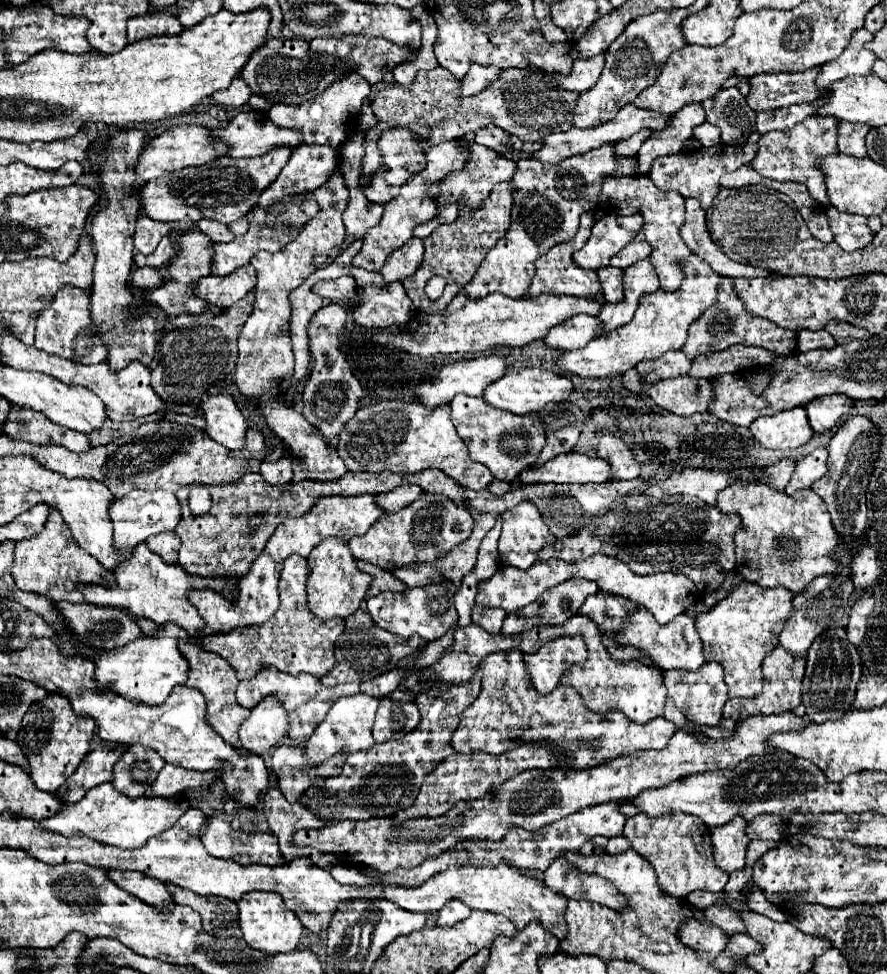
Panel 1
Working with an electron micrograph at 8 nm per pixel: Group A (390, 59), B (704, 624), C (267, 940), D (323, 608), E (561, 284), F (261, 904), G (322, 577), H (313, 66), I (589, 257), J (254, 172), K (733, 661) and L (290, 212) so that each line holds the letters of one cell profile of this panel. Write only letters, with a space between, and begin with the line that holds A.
A
B K
C F
D G
E
H
I
J
L

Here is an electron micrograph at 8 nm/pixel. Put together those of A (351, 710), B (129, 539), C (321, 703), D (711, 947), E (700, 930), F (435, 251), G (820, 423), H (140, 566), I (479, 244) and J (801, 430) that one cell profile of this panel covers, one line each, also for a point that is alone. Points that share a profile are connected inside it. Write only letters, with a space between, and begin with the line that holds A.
A
B
C
D E
F I
G
H
J

